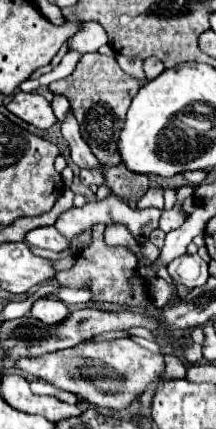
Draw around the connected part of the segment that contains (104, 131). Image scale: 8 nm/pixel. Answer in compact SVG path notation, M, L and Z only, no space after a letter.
M94 52L94 54L86 54L80 58L72 76L52 82L48 88L52 94L60 94L60 96L68 98L74 118L80 124L82 138L86 140L86 144L90 144L94 156L104 166L116 166L116 164L120 164L120 158L116 152L116 140L122 130L126 110L128 110L132 98L138 94L138 90L144 84L146 84L146 78L136 80L136 78L128 76L126 72L122 72L116 58Z

